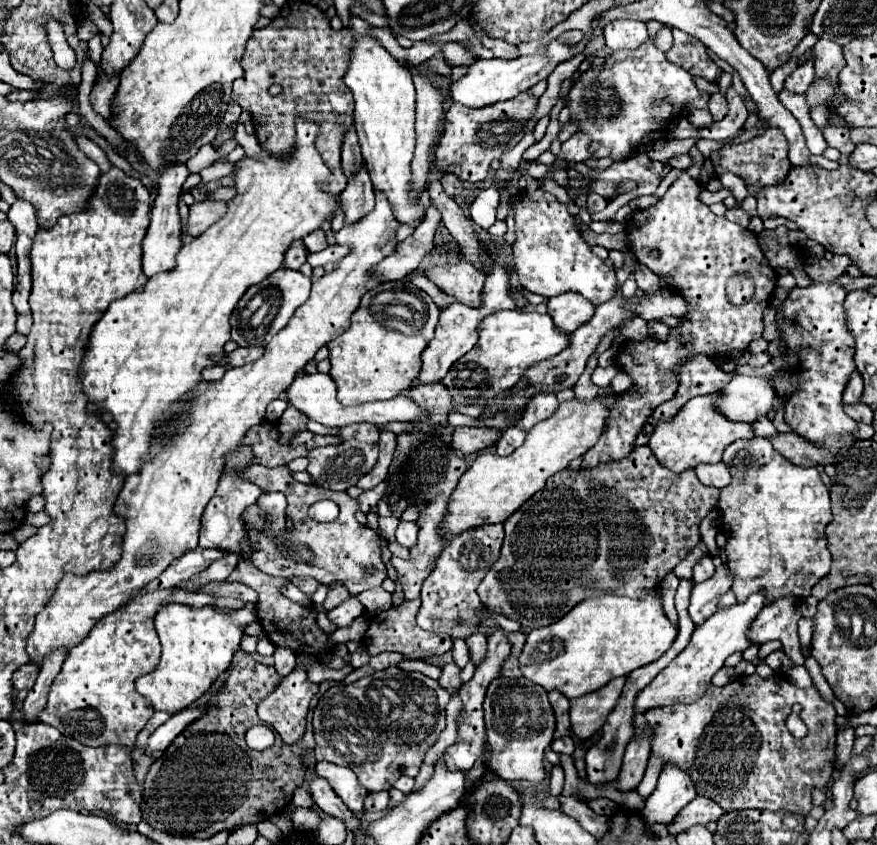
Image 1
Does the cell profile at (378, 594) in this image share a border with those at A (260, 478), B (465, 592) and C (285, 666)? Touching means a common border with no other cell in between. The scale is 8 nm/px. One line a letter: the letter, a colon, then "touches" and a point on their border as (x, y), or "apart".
A: touches (367, 589)
B: apart
C: apart

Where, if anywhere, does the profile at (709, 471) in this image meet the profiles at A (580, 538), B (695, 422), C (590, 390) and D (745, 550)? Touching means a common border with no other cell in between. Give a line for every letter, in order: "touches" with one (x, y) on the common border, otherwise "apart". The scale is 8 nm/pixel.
A: touches (702, 482)
B: touches (707, 463)
C: apart
D: touches (729, 473)

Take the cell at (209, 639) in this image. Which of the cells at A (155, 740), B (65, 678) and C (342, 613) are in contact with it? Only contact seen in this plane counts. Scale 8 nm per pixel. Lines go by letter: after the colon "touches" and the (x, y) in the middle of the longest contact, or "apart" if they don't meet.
A: touches (181, 710)
B: touches (154, 667)
C: apart

